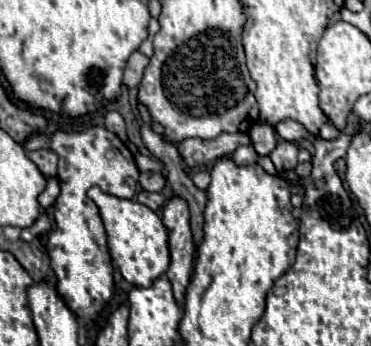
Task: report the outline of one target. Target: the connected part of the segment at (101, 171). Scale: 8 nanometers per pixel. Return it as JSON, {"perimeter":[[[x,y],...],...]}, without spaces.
{"perimeter":[[[89,127],[87,131],[55,131],[51,135],[33,133],[25,139],[23,147],[27,151],[51,149],[59,155],[57,177],[61,195],[53,203],[55,229],[49,233],[47,253],[57,275],[59,293],[63,293],[63,299],[67,305],[71,305],[73,313],[91,323],[103,305],[113,297],[113,265],[99,209],[93,199],[87,197],[87,191],[91,187],[99,187],[101,191],[115,191],[117,197],[133,197],[139,179],[133,153],[115,133],[107,131],[105,127]]]}

